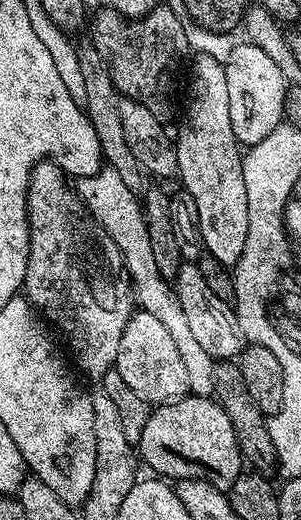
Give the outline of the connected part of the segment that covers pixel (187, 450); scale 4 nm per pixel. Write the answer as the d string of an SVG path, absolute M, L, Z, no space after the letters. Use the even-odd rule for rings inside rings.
M186 396L174 402L162 402L149 411L139 443L139 458L150 466L152 473L169 480L190 477L189 462L198 466L206 482L216 490L227 492L243 473L241 449L237 433L227 420L227 412L212 397ZM141 449L141 450L140 450ZM166 474L166 475L165 475Z

